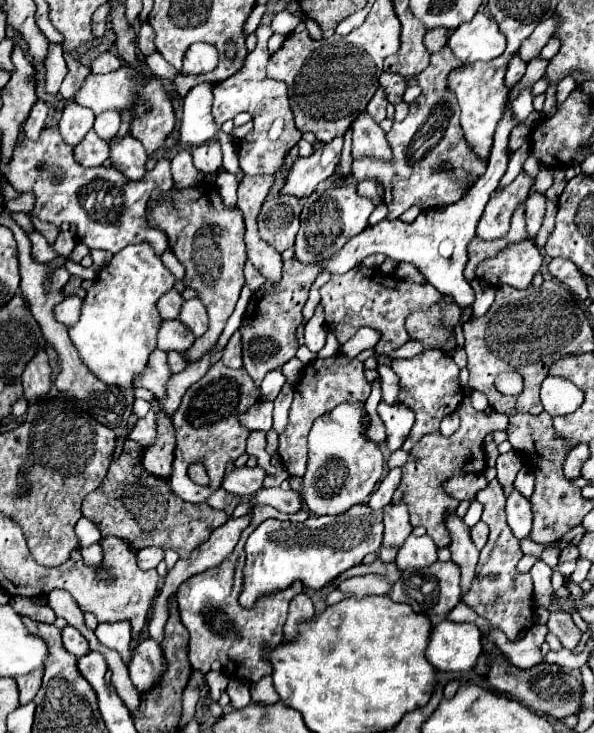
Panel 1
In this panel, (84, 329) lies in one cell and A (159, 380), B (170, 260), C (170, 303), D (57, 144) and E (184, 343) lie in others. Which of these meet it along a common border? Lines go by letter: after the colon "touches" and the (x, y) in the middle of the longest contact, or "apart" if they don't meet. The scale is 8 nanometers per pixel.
A: touches (144, 367)
B: touches (167, 268)
C: touches (157, 302)
D: touches (138, 243)
E: touches (156, 332)

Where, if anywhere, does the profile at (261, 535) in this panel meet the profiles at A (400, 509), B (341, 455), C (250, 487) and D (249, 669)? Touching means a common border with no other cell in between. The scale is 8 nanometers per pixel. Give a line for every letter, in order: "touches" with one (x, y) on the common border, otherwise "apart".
A: touches (383, 525)
B: touches (340, 513)
C: apart
D: touches (245, 562)

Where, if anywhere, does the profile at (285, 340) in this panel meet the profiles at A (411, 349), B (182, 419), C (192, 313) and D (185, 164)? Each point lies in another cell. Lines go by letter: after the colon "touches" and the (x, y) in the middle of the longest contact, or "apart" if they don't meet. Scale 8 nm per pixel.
A: apart
B: touches (250, 376)
C: apart
D: apart

